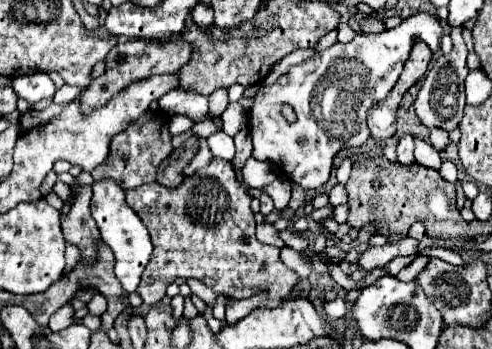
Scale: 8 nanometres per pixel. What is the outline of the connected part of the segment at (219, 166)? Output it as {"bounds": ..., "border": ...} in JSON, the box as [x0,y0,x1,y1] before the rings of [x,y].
{"bounds":[126,158,300,306],"border":[[[212,158],[206,168],[184,180],[178,188],[168,188],[158,182],[132,188],[126,192],[126,202],[148,228],[154,244],[152,258],[136,290],[144,304],[158,304],[166,296],[166,286],[176,278],[196,278],[232,300],[268,290],[270,300],[266,306],[276,306],[300,280],[294,270],[282,264],[280,248],[256,240],[256,222],[248,204],[250,196],[238,182],[232,166],[220,158]]]}

